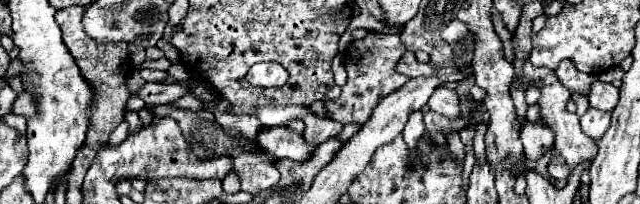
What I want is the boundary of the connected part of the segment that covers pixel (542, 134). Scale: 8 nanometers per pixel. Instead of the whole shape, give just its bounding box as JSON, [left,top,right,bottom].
[521,122,555,160]

